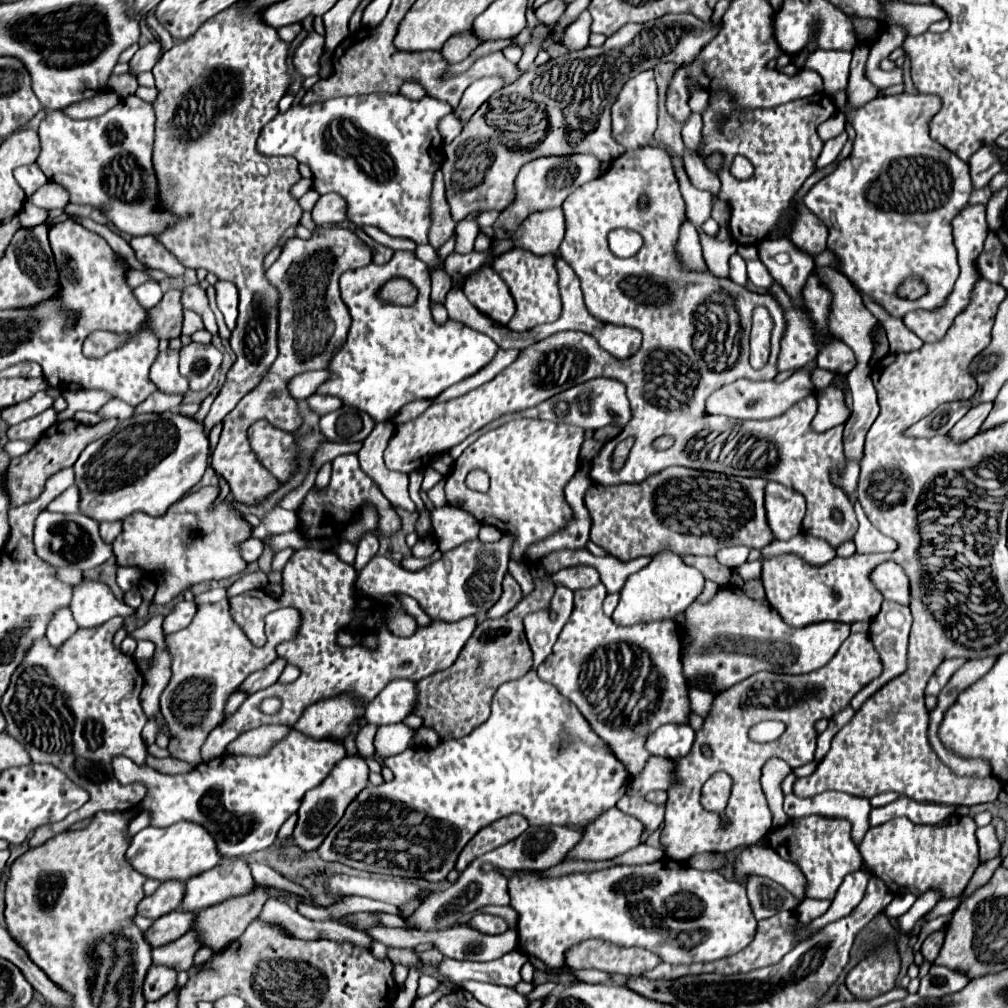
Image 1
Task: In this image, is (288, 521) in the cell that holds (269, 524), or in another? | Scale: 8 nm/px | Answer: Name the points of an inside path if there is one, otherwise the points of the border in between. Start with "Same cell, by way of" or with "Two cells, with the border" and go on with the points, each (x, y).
Same cell, by way of (288, 524)

